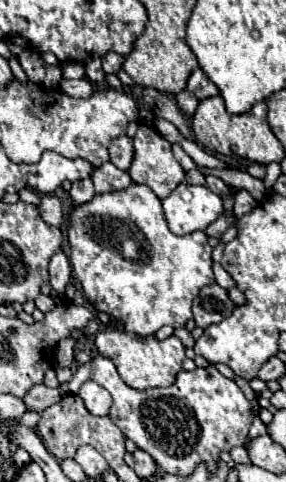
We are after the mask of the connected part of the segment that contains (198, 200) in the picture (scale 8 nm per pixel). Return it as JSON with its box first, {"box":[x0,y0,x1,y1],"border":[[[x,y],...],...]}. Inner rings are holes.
{"box":[162,182,224,234],"border":[[[182,182],[168,198],[162,200],[168,226],[174,234],[190,234],[194,230],[206,230],[214,222],[224,206],[222,198],[206,186],[190,186]]]}

